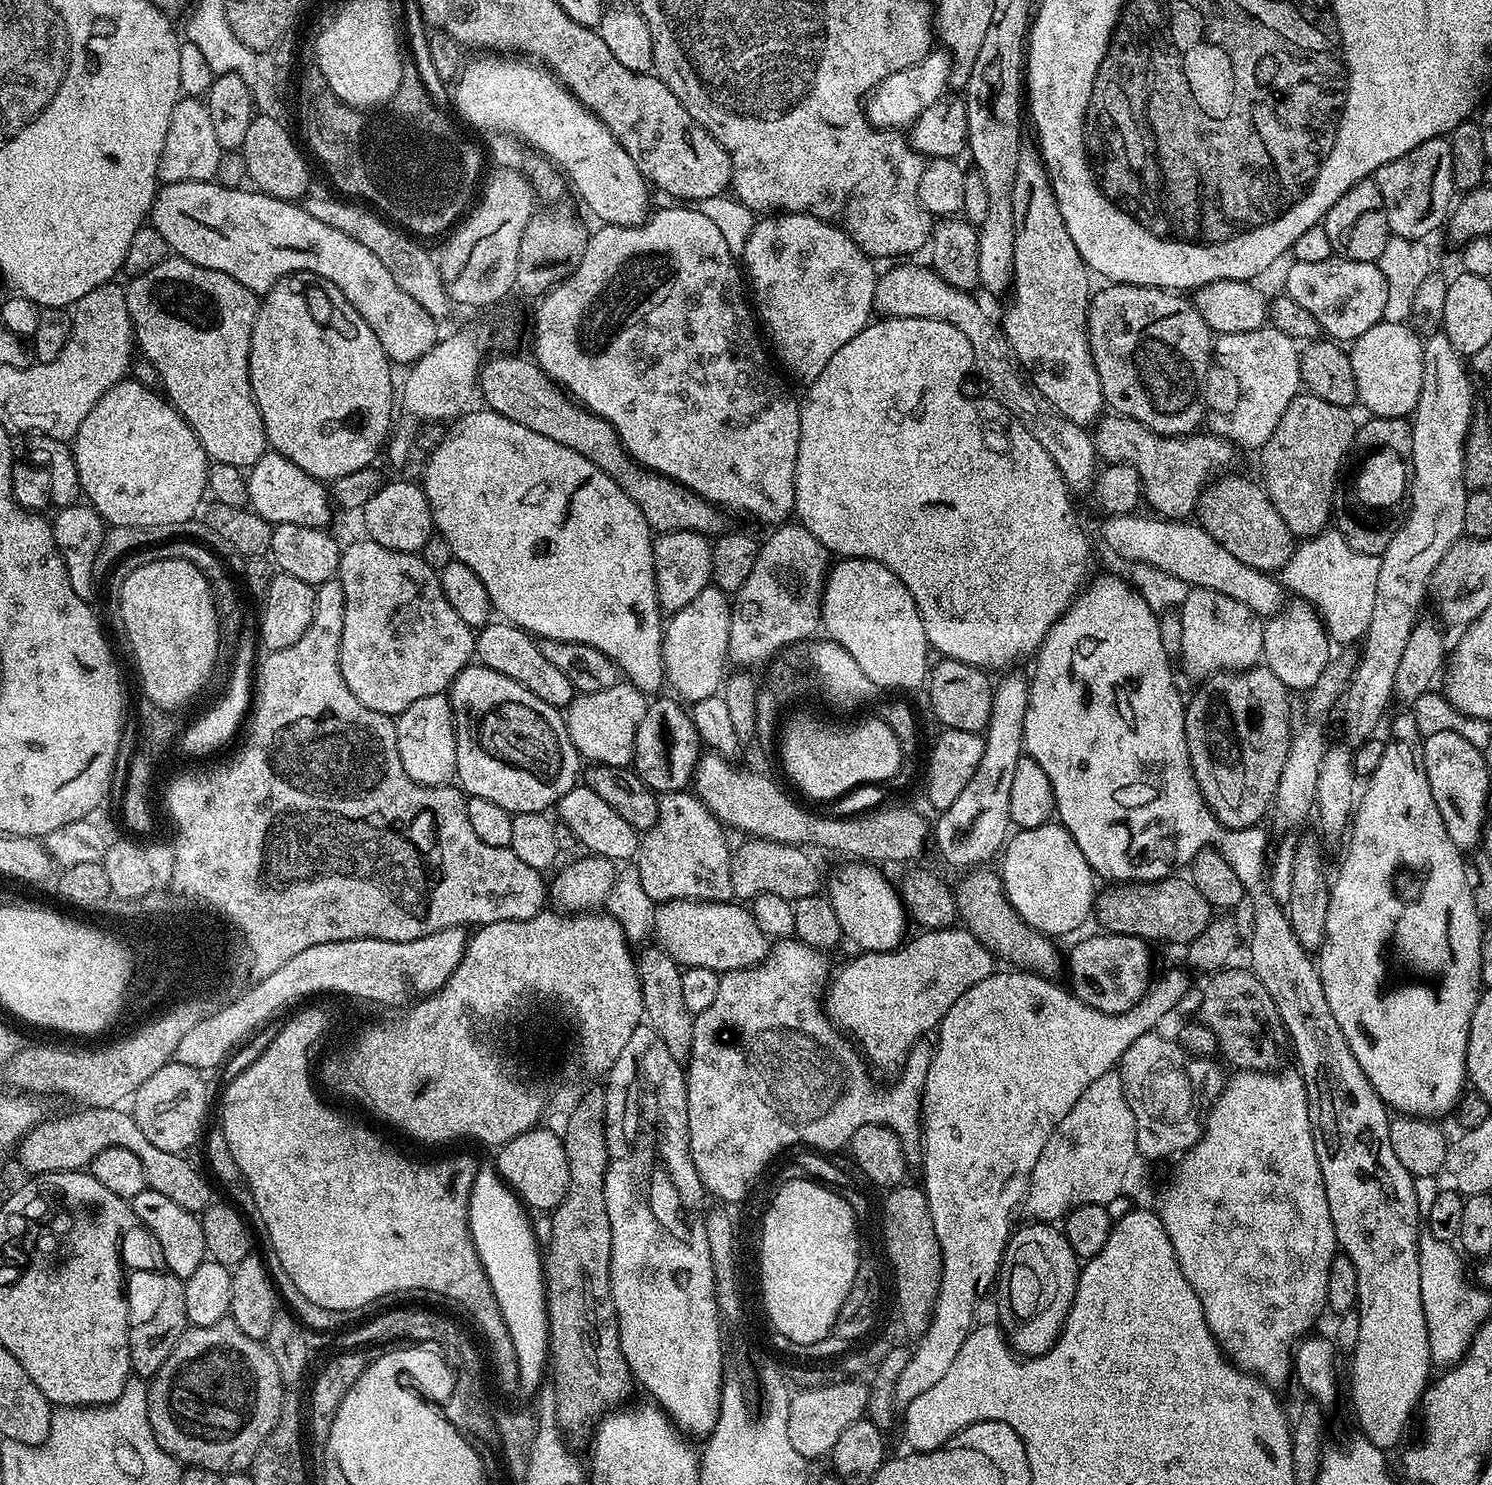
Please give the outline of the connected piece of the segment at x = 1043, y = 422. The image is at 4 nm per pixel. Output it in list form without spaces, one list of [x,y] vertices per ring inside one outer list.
[[[904,262],[889,272],[881,271],[876,281],[874,302],[875,311],[887,318],[934,318],[938,322],[950,322],[950,326],[958,326],[962,334],[966,334],[972,347],[974,364],[984,371],[988,384],[993,388],[995,399],[1004,404],[1024,424],[1034,438],[1054,458],[1054,466],[1062,474],[1073,493],[1079,494],[1086,488],[1091,489],[1098,475],[1098,457],[1093,433],[1083,424],[1070,422],[1032,383],[1016,357],[1014,346],[1006,338],[1003,327],[992,321],[992,316],[975,300],[972,292],[963,292],[950,282],[946,282],[931,267],[918,268],[912,262]]]

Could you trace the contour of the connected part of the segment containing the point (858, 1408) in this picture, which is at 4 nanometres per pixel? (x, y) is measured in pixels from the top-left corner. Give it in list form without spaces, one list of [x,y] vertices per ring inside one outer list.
[[[861,1382],[800,1396],[792,1406],[791,1429],[788,1431],[794,1450],[798,1450],[798,1454],[802,1454],[809,1462],[815,1462],[819,1456],[827,1457],[838,1438],[842,1438],[842,1430],[846,1430],[846,1426],[865,1415],[868,1408],[868,1389],[869,1385]]]

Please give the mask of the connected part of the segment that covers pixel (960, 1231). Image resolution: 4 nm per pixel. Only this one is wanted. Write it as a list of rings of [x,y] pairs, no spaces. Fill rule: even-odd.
[[[1172,968],[1165,976],[1159,976],[1151,983],[1144,997],[1130,1010],[1115,1016],[1114,1014],[1102,1014],[1102,1010],[1094,1010],[1094,1006],[1084,1004],[1072,995],[1067,987],[1059,988],[1055,979],[1047,976],[1037,976],[1035,972],[1025,972],[1023,970],[1004,970],[1008,972],[993,971],[991,976],[982,978],[978,986],[970,986],[950,1010],[942,1018],[939,1028],[934,1033],[934,1051],[932,1061],[926,1074],[924,1083],[924,1094],[922,1097],[922,1149],[924,1148],[924,1181],[922,1187],[928,1199],[928,1209],[930,1218],[934,1222],[934,1234],[938,1234],[940,1243],[940,1253],[942,1254],[942,1282],[940,1283],[940,1293],[936,1299],[936,1305],[932,1311],[932,1325],[924,1331],[924,1335],[915,1341],[914,1351],[910,1362],[898,1377],[898,1390],[896,1391],[897,1405],[907,1406],[922,1394],[922,1390],[930,1390],[930,1386],[935,1386],[942,1379],[942,1374],[950,1370],[950,1365],[954,1363],[954,1358],[958,1358],[958,1350],[962,1350],[962,1342],[972,1332],[976,1316],[976,1303],[980,1300],[980,1292],[984,1292],[988,1287],[993,1287],[1000,1271],[1000,1265],[1004,1262],[1004,1250],[1014,1231],[1012,1225],[1012,1215],[1024,1203],[1024,1195],[1028,1193],[1028,1183],[1030,1174],[1034,1170],[1034,1162],[1038,1162],[1038,1154],[1042,1154],[1050,1134],[1074,1110],[1074,1102],[1082,1098],[1086,1086],[1090,1082],[1095,1082],[1097,1078],[1102,1078],[1102,1074],[1113,1071],[1119,1065],[1122,1054],[1142,1034],[1153,1031],[1176,1007],[1180,1004],[1180,999],[1188,992],[1188,976],[1180,968]]]

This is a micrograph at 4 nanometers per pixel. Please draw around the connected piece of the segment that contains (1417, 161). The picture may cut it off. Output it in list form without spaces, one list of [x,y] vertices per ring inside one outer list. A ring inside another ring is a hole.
[[[1443,136],[1430,138],[1422,146],[1414,146],[1410,154],[1386,162],[1386,166],[1374,173],[1374,179],[1382,194],[1388,231],[1393,237],[1424,240],[1439,224],[1441,227],[1445,223],[1453,207],[1452,159],[1450,146]]]

